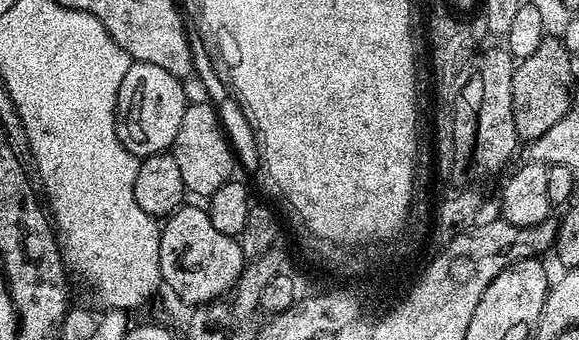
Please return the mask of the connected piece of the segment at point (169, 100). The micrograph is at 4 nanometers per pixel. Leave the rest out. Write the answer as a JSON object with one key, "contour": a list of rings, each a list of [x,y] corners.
{"contour":[[[134,62],[118,89],[116,117],[120,144],[140,160],[150,154],[169,151],[176,140],[176,132],[180,132],[180,120],[184,120],[187,105],[182,82],[172,76],[172,72],[156,68],[156,64]]]}

